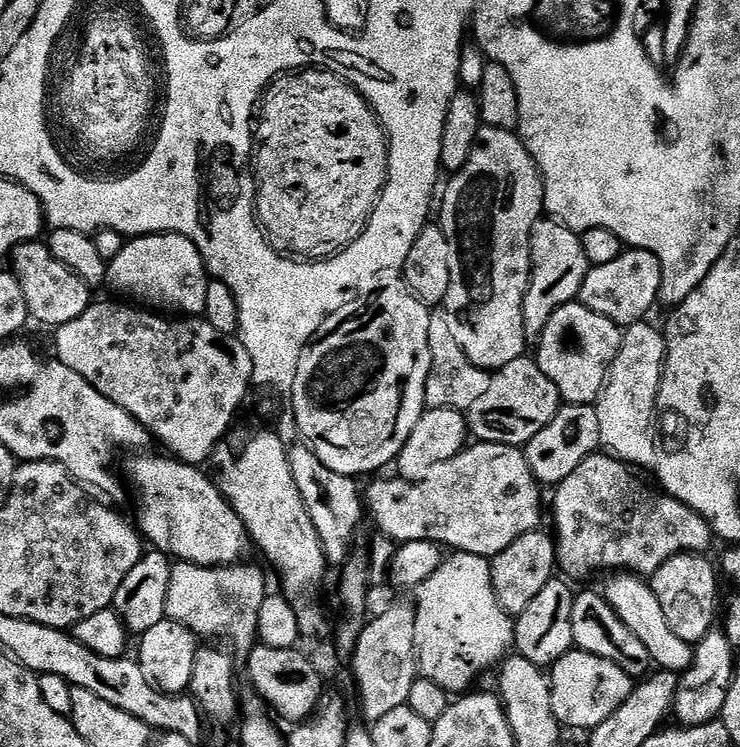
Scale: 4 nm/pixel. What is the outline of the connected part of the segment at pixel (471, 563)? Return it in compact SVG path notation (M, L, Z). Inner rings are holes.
M453 551L441 562L438 570L434 570L434 574L430 574L430 578L415 589L414 596L418 672L423 679L442 686L444 692L467 693L484 672L495 669L495 664L500 659L501 663L513 651L516 625L513 617L498 602L498 594L494 594L492 561L489 557Z

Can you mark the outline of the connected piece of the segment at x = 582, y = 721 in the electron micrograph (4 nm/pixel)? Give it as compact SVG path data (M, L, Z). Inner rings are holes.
M579 650L568 652L558 663L551 665L550 683L552 685L552 705L557 722L565 729L585 728L585 730L597 728L602 722L606 722L606 718L610 718L610 714L614 714L614 710L618 710L618 706L622 706L622 702L630 698L634 687L633 677L628 676L626 670L622 670L622 666L606 658L598 658L594 654Z

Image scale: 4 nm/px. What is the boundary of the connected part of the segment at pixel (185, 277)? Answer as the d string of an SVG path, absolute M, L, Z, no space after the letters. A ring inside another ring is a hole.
M177 232L137 236L133 244L136 245L132 248L131 243L125 242L116 257L107 261L107 283L112 284L114 291L124 295L121 297L131 298L141 305L151 306L168 314L179 314L184 318L195 317L198 309L202 310L206 306L203 293L208 289L210 279L198 246L194 246L190 238L179 236Z

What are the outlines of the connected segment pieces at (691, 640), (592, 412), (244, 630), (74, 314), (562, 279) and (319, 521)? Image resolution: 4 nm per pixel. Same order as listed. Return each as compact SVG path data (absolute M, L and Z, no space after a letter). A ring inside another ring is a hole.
M681 552L670 558L650 577L654 594L662 606L662 614L666 614L666 622L670 622L670 630L674 630L674 634L678 634L682 642L693 646L713 631L715 624L712 623L716 620L716 599L720 596L720 588L716 585L718 568L708 558L704 554Z
M569 404L561 407L558 413L541 432L534 434L532 441L524 448L526 458L530 462L530 470L544 486L555 486L574 474L574 470L586 456L593 455L601 447L600 433L596 430L596 410L591 404Z
M176 562L172 565L170 574L170 586L166 590L165 617L182 626L186 626L198 638L209 636L209 641L224 642L229 640L241 654L247 654L256 647L258 637L258 614L262 611L262 602L265 596L269 595L270 588L264 581L264 576L249 562L239 564L221 564L219 568L207 568L197 564L186 564Z
M27 240L25 244L17 244L10 253L10 271L18 278L22 286L22 294L26 294L28 315L40 324L49 324L52 330L61 328L66 322L74 322L74 318L82 318L86 314L94 296L88 284L78 279L48 249L47 243Z
M541 218L534 226L530 238L532 251L532 277L524 299L524 335L529 341L539 341L544 333L546 322L550 322L550 314L563 304L571 304L582 290L582 282L590 267L586 258L586 250L582 250L582 242L577 233L571 232L559 220Z
M309 455L307 459L300 461L297 459L293 463L294 482L306 502L306 510L318 530L329 561L343 561L349 551L348 543L351 542L352 535L360 524L360 515L365 515L366 512L365 505L362 503L362 488L356 485L359 483L353 477L343 476L330 470L316 456Z

